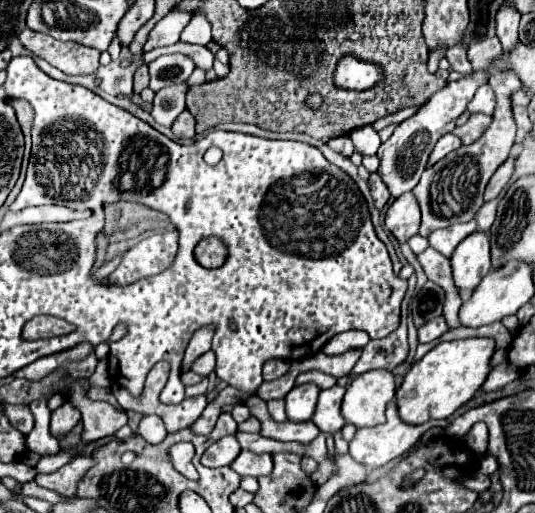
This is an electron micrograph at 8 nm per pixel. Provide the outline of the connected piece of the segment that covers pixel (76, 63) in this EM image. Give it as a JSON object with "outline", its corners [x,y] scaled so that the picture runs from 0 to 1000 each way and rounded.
{"outline":[[[47,55],[32,74],[58,105],[88,117],[95,129],[129,148],[178,144],[185,133],[185,101],[178,94],[163,94],[140,82],[110,82],[54,55]]]}

